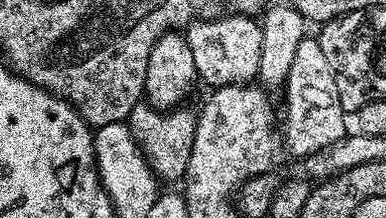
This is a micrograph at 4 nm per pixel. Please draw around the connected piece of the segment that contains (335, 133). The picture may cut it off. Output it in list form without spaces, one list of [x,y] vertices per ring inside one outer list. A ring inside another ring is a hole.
[[[306,37],[295,49],[295,61],[291,61],[289,76],[283,84],[285,91],[285,143],[298,157],[313,155],[325,147],[335,145],[347,134],[347,113],[341,108],[339,89],[335,85],[335,73],[323,57],[316,38]]]

